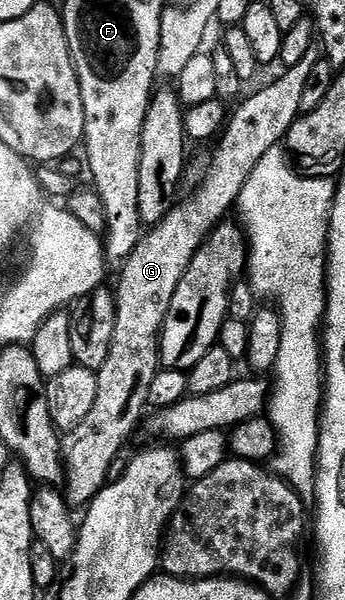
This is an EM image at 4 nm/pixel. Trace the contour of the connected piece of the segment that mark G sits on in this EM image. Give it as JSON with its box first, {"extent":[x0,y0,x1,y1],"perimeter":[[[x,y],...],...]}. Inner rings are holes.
{"extent":[61,46,320,505],"perimeter":[[[313,46],[297,66],[286,69],[284,76],[277,77],[268,88],[253,93],[248,100],[238,101],[239,109],[230,113],[199,189],[191,200],[180,199],[162,222],[148,227],[139,237],[133,254],[118,269],[119,285],[113,288],[117,322],[109,358],[97,370],[97,398],[89,414],[77,426],[66,429],[61,440],[65,497],[69,505],[90,505],[91,499],[107,487],[111,463],[118,458],[123,443],[134,434],[135,427],[138,424],[140,427],[145,416],[143,408],[148,407],[147,391],[161,370],[159,335],[165,314],[169,314],[169,302],[173,302],[173,294],[177,294],[177,286],[197,250],[215,227],[224,223],[223,215],[238,205],[241,190],[245,190],[245,182],[249,182],[249,174],[253,174],[257,162],[286,141],[288,130],[301,114],[299,107],[309,70],[320,58],[320,49]]]}

